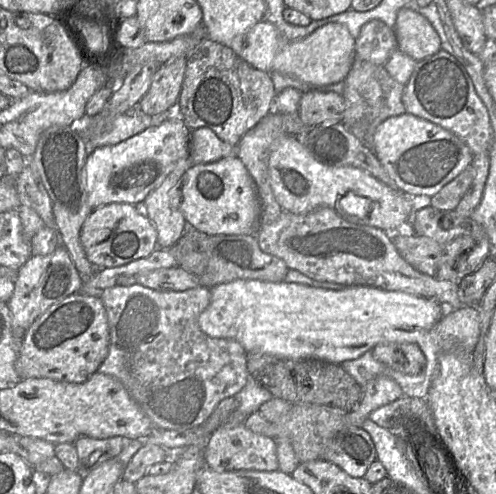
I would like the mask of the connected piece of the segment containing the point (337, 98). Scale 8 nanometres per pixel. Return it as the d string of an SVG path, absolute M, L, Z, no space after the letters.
M308 91L303 93L297 114L306 127L323 122L339 122L345 102L341 94L334 91Z

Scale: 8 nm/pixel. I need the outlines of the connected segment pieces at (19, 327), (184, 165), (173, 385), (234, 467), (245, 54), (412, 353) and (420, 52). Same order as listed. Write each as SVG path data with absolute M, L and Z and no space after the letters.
M62 244L58 245L51 254L31 255L17 270L13 280L14 291L7 304L13 332L22 340L25 332L36 318L54 303L78 292L82 285L82 277Z
M190 154L181 158L140 207L157 231L157 248L167 249L174 246L184 233L186 220L180 210L181 186L183 176L191 166Z
M138 283L128 287L115 285L105 289L100 299L106 310L110 340L108 354L97 371L120 381L154 428L198 427L220 401L237 395L247 383L247 352L241 344L232 339L210 337L198 325L200 314L210 303L210 288L198 286L185 291L156 291Z
M222 424L207 439L203 450L204 466L216 472L256 470L277 471L276 442L273 438L255 433L241 424Z
M261 20L243 37L238 56L266 73L277 72L324 87L343 82L354 60L355 42L347 27L340 23L326 24L303 39L288 41L272 23Z
M381 343L372 349L373 357L389 368L408 375L421 373L426 358L417 343Z
M407 8L398 11L394 27L398 49L416 62L441 50L441 40L431 23Z

